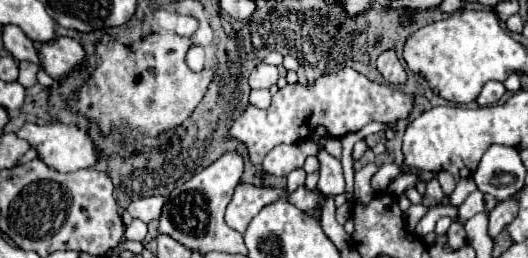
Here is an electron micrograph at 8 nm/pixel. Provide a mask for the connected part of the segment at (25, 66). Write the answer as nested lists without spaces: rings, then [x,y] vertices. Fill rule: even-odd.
[[[20,62],[20,76],[18,76],[18,82],[24,86],[24,88],[30,88],[36,84],[36,72],[38,72],[38,66],[34,62]]]

